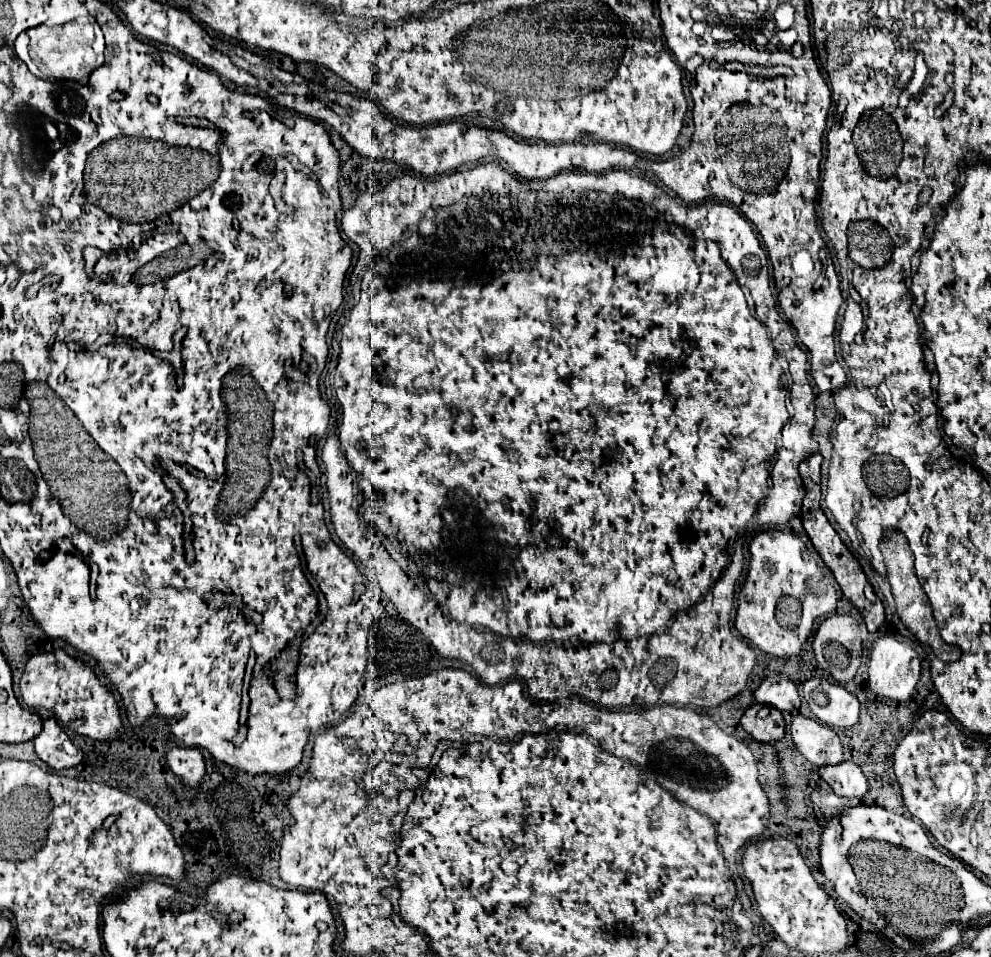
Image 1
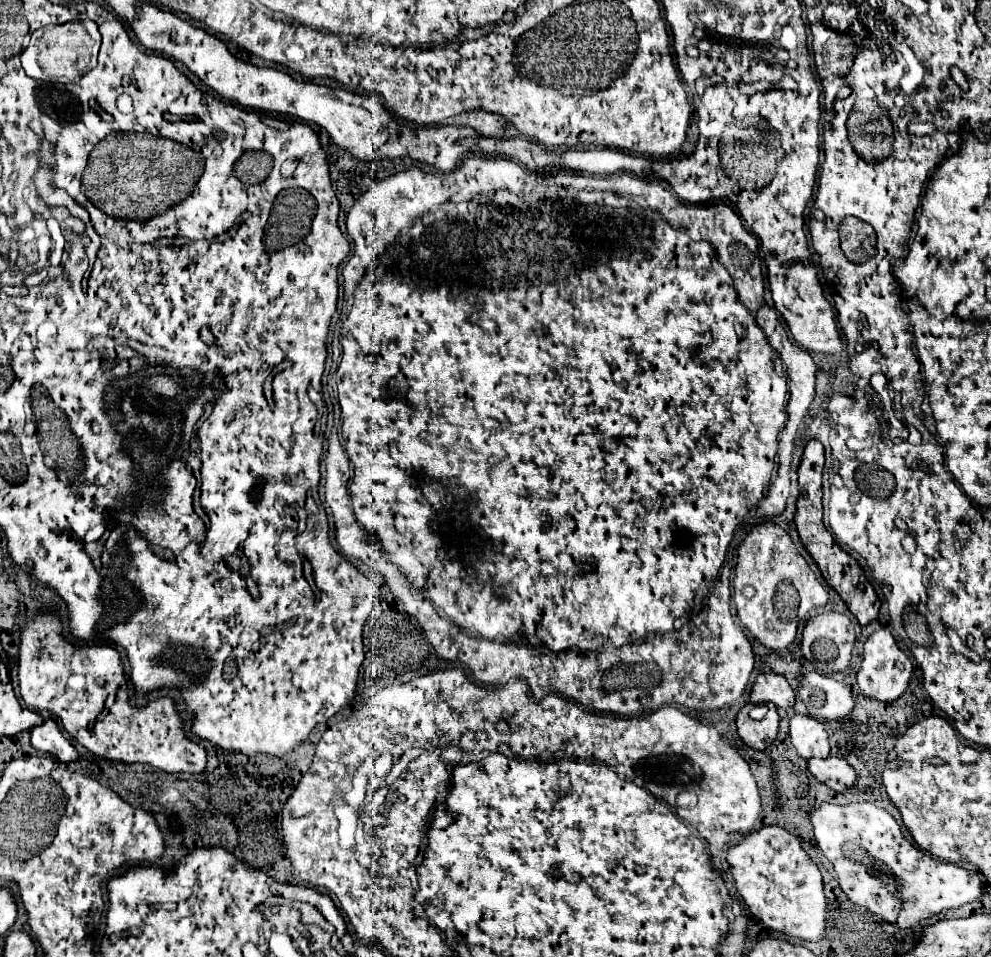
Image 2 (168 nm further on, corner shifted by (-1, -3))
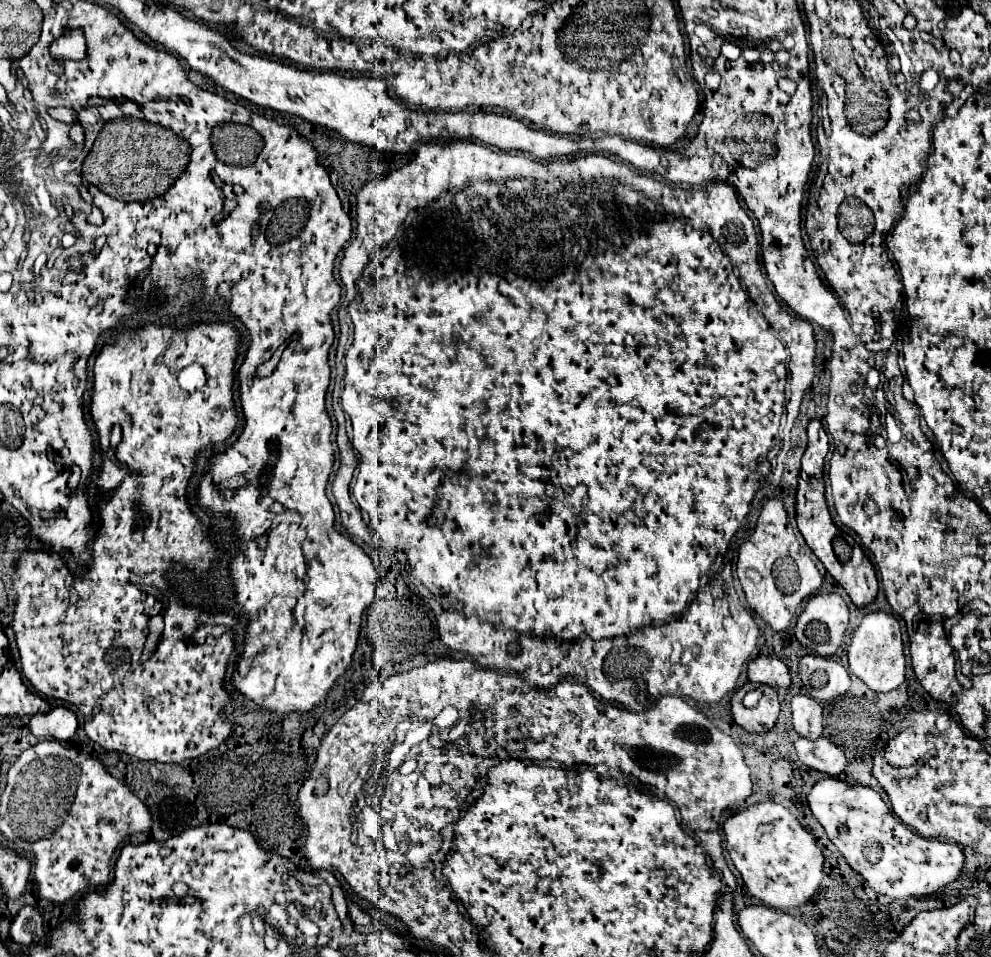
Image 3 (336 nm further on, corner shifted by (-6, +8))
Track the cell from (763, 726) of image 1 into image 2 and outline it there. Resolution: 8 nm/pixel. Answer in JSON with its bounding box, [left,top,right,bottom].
[737,703,779,749]

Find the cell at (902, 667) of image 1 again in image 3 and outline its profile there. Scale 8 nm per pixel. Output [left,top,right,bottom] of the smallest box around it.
[848,610,906,692]

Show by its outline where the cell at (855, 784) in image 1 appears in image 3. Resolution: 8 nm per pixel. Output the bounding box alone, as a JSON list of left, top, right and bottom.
[792,738,846,776]

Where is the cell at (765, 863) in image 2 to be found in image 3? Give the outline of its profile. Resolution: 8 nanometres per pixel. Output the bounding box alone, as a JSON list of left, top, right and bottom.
[724,802,822,910]

